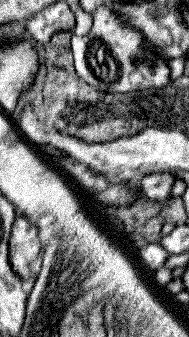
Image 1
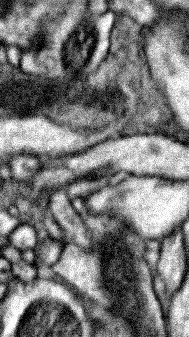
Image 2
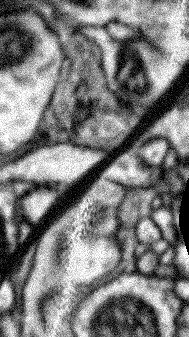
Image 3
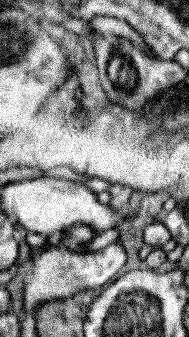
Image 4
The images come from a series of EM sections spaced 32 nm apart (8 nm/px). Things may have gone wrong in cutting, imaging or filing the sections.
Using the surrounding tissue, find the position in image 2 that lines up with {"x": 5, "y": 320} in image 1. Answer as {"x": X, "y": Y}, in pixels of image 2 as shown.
{"x": 187, "y": 336}

